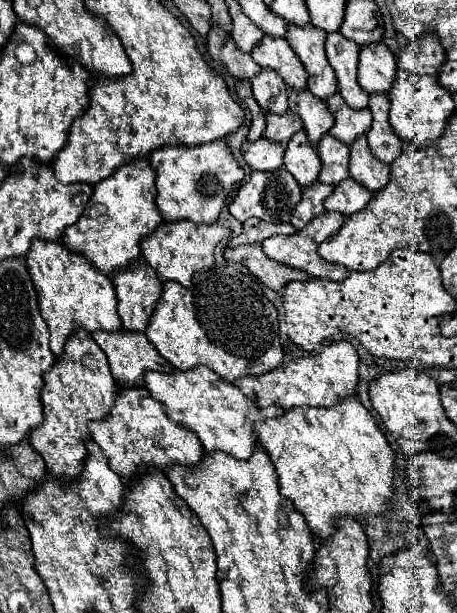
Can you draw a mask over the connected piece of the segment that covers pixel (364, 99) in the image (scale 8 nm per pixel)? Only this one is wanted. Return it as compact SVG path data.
M339 31L329 33L325 41L325 51L331 67L337 75L337 87L341 97L351 109L365 109L369 103L369 95L357 83L357 65L359 65L359 49L353 41L347 41Z

